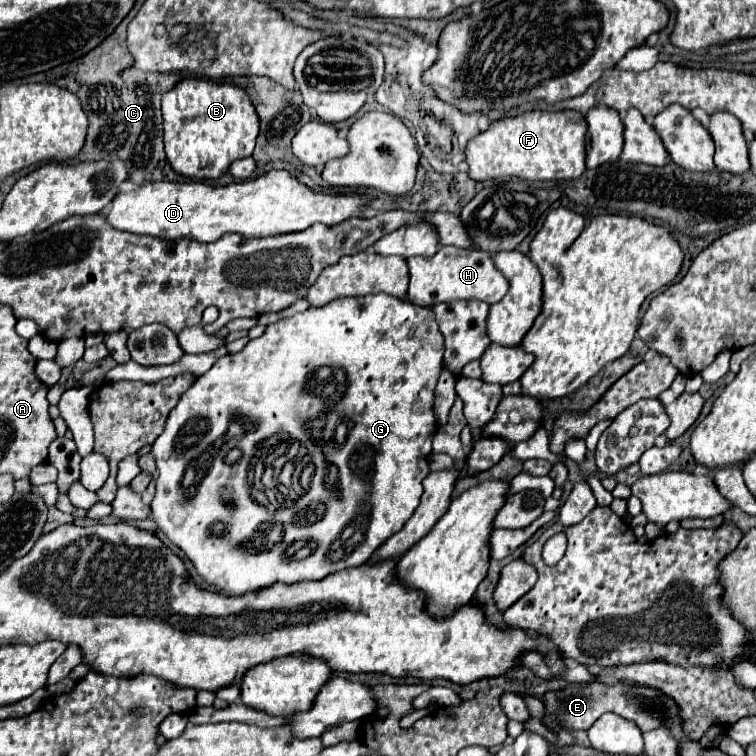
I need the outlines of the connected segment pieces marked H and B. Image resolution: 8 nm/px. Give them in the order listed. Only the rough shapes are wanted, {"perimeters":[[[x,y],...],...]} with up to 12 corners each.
{"perimeters":[[[441,246],[409,258],[407,298],[495,304],[509,282],[493,256]],[[187,78],[163,98],[165,154],[217,180],[253,154],[243,88]]]}

